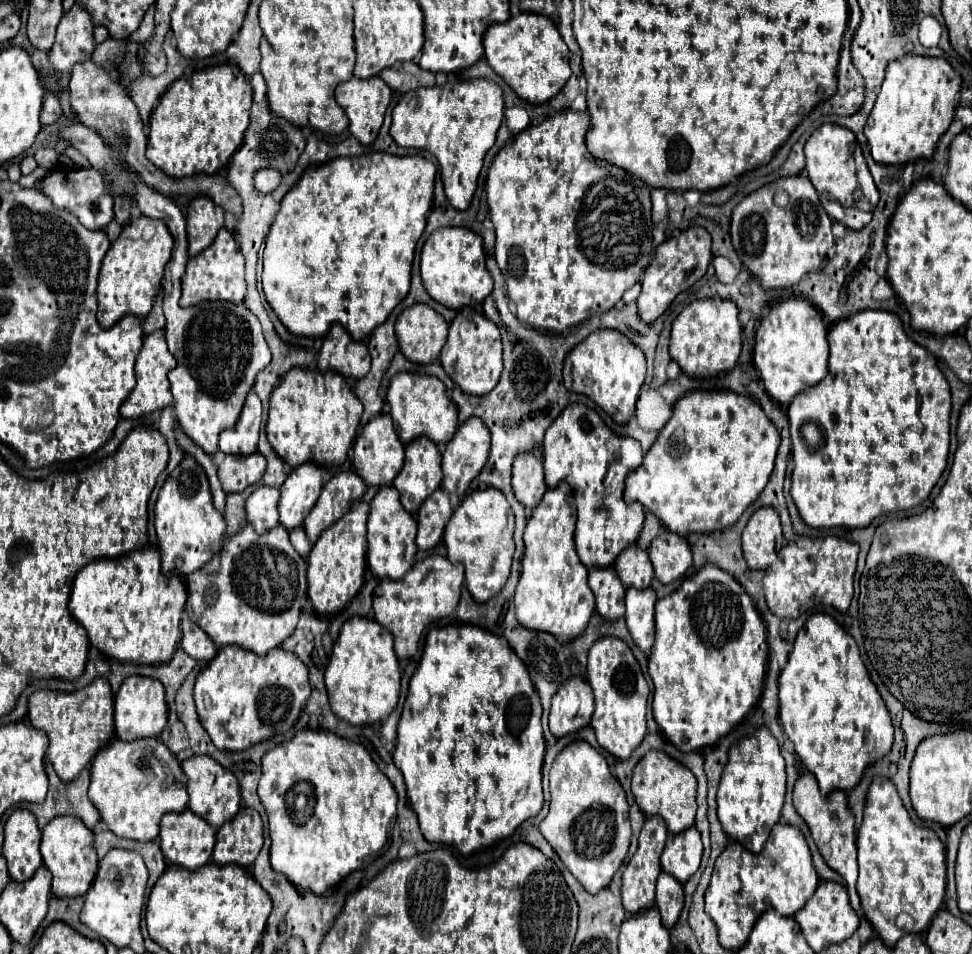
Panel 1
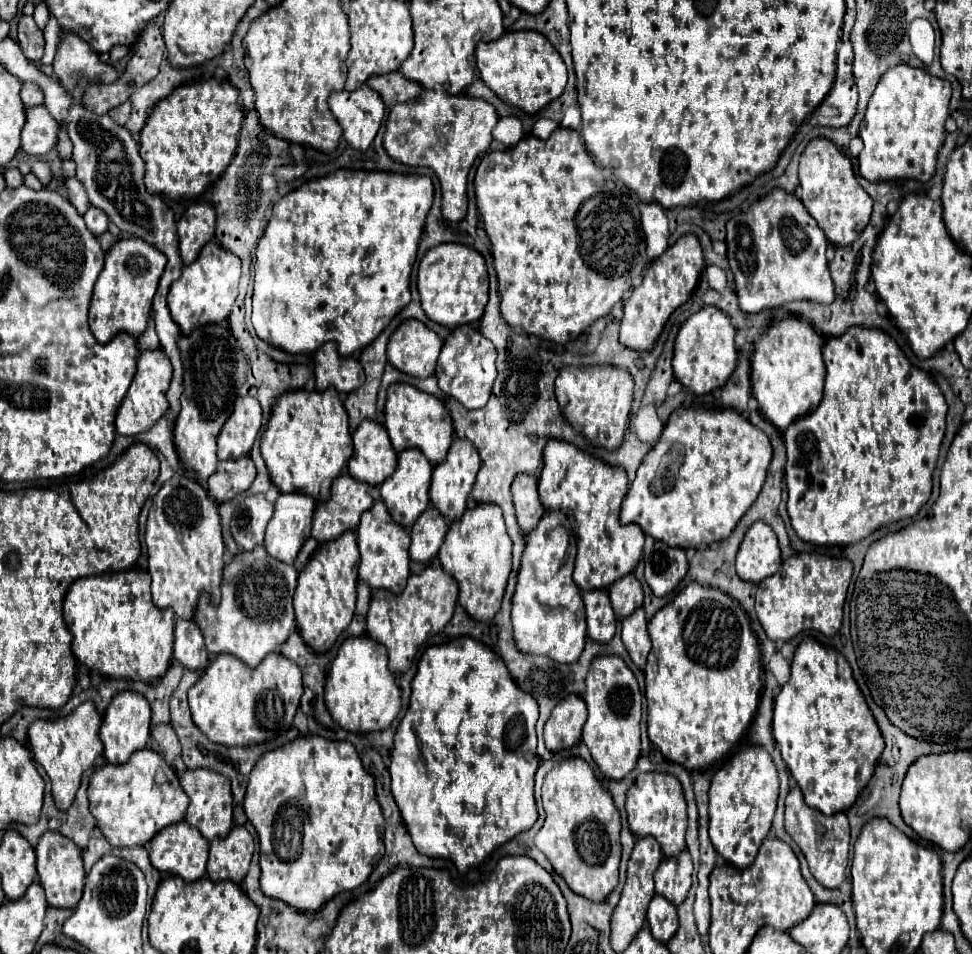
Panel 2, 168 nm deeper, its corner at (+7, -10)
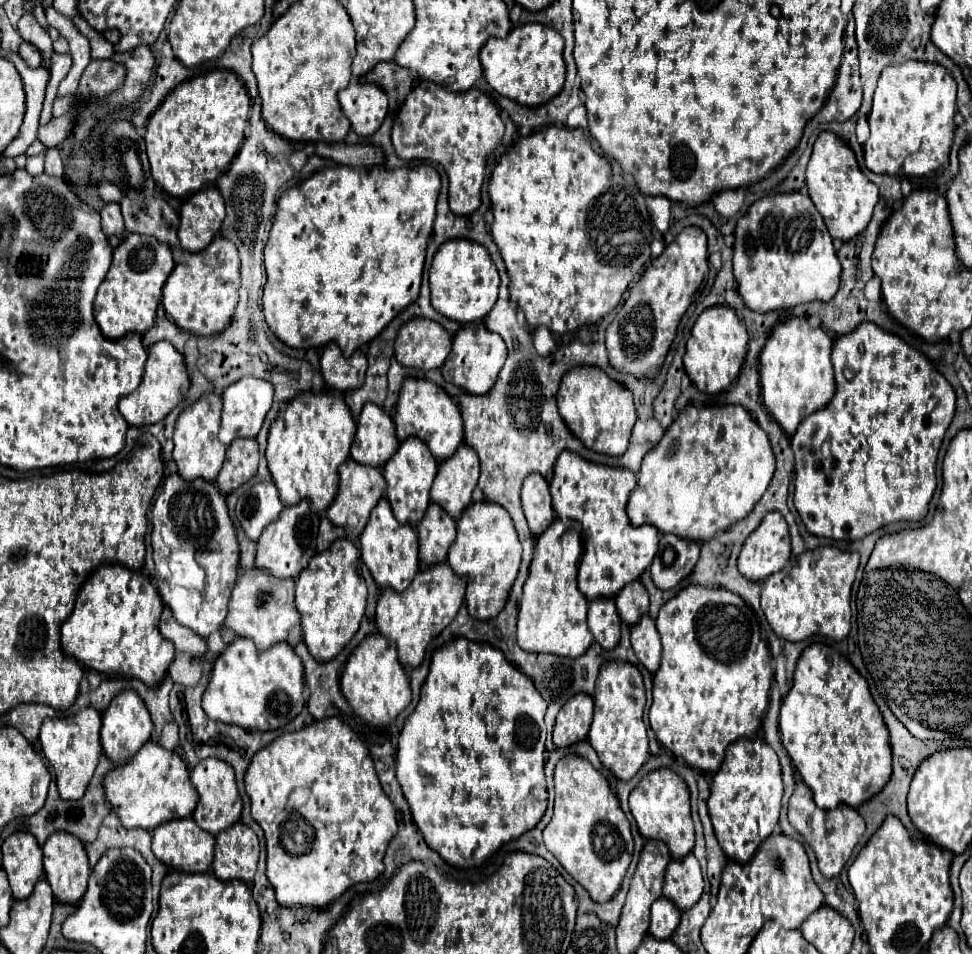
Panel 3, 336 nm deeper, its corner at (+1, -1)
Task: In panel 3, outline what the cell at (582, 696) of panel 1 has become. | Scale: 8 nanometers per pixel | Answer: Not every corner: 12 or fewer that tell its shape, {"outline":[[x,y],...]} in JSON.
{"outline":[[572,695],[556,717],[554,745],[586,739],[592,697]]}

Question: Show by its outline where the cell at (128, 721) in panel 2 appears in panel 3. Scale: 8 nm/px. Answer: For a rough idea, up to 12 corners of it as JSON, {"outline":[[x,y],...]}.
{"outline":[[122,691],[102,713],[106,757],[126,763],[152,725],[136,691]]}

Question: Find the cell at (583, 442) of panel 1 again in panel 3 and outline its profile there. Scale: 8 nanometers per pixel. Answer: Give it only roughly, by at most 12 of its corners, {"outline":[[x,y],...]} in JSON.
{"outline":[[562,451],[558,517],[578,521],[578,589],[614,597],[650,567],[654,525],[634,527],[630,469]]}

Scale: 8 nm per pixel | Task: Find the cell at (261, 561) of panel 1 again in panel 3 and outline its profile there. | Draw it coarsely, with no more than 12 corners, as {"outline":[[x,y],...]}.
{"outline":[[258,567],[234,583],[224,627],[258,651],[300,623],[294,579]]}

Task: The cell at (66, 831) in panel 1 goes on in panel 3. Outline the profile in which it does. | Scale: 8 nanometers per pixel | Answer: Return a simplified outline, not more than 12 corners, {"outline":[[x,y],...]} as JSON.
{"outline":[[54,831],[42,845],[60,903],[78,903],[90,877],[84,843]]}

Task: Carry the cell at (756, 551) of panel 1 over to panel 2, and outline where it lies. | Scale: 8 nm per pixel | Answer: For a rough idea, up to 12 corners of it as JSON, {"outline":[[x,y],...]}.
{"outline":[[766,522],[746,532],[736,572],[760,584],[782,566],[776,532]]}

